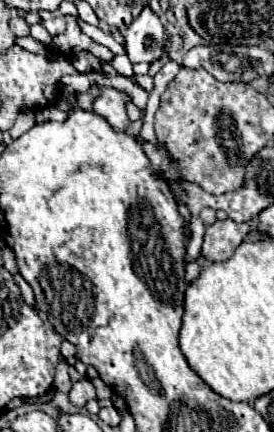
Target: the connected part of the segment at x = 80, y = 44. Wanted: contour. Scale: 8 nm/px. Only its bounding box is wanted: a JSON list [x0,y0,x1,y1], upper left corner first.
[51,16,117,76]

